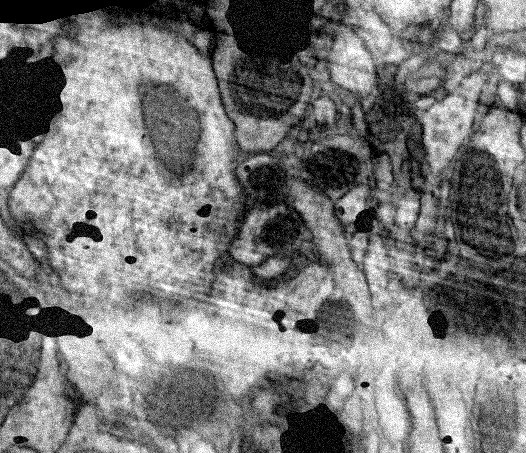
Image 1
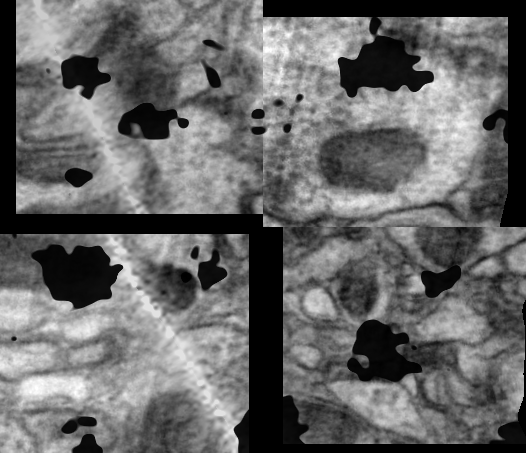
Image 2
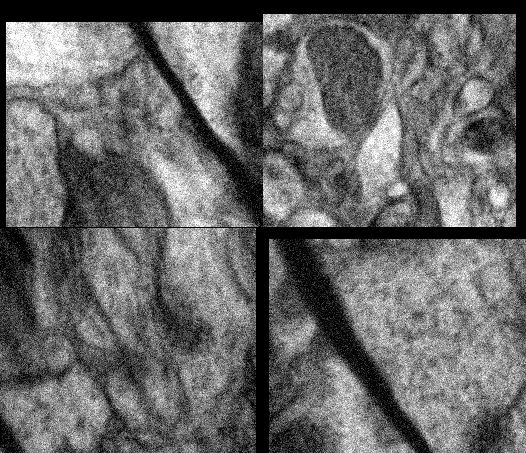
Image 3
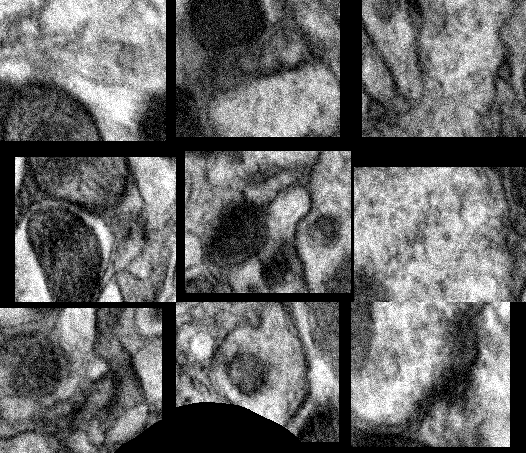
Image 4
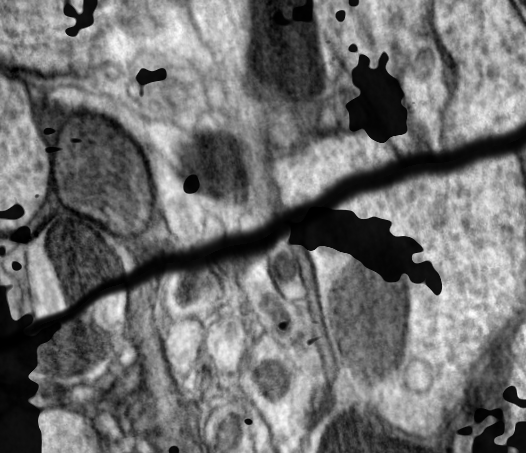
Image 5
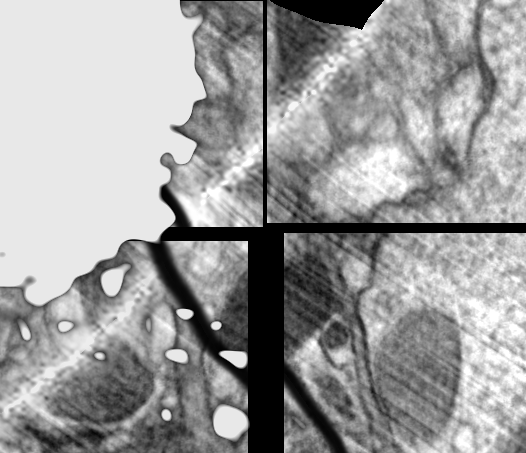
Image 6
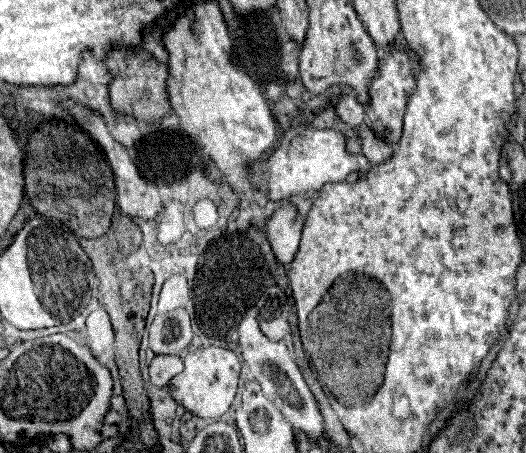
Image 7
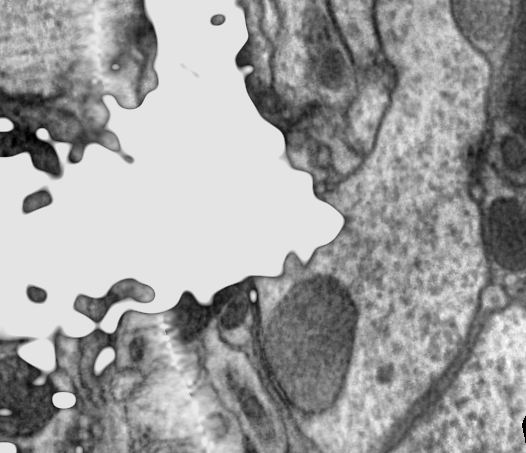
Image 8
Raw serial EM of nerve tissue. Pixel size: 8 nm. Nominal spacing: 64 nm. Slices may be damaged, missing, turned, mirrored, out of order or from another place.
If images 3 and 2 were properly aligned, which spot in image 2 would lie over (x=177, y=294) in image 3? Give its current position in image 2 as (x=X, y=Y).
(x=76, y=43)

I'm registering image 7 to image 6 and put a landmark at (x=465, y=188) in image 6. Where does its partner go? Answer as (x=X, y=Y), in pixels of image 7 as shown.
(x=405, y=165)

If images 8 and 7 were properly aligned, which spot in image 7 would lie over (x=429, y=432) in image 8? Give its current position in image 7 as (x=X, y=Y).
(x=472, y=415)

